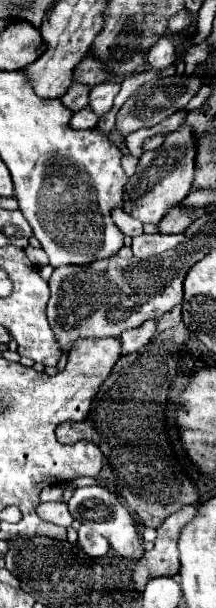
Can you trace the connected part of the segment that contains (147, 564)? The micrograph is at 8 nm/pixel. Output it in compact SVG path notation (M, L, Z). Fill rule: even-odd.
M186 505L162 523L162 527L158 529L154 549L146 551L144 557L132 569L132 583L130 583L132 591L142 591L148 579L152 577L164 577L164 575L172 577L178 573L180 569L180 559L178 559L180 527L184 527L194 515L196 515L196 507Z

